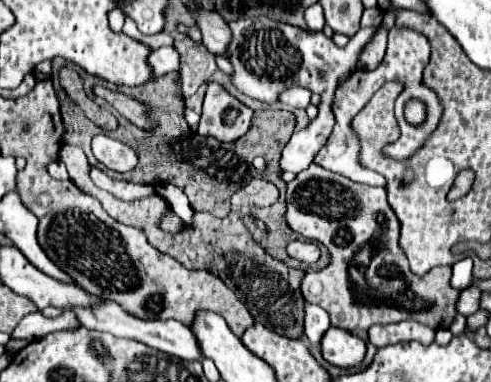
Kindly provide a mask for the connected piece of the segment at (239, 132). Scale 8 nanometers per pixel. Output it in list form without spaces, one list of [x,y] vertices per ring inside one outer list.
[[[208,83],[208,91],[206,91],[204,107],[202,107],[202,119],[200,119],[198,133],[216,137],[218,141],[234,141],[234,139],[242,137],[248,131],[252,113],[254,111],[250,107],[246,107],[236,97],[232,97],[220,83]]]

